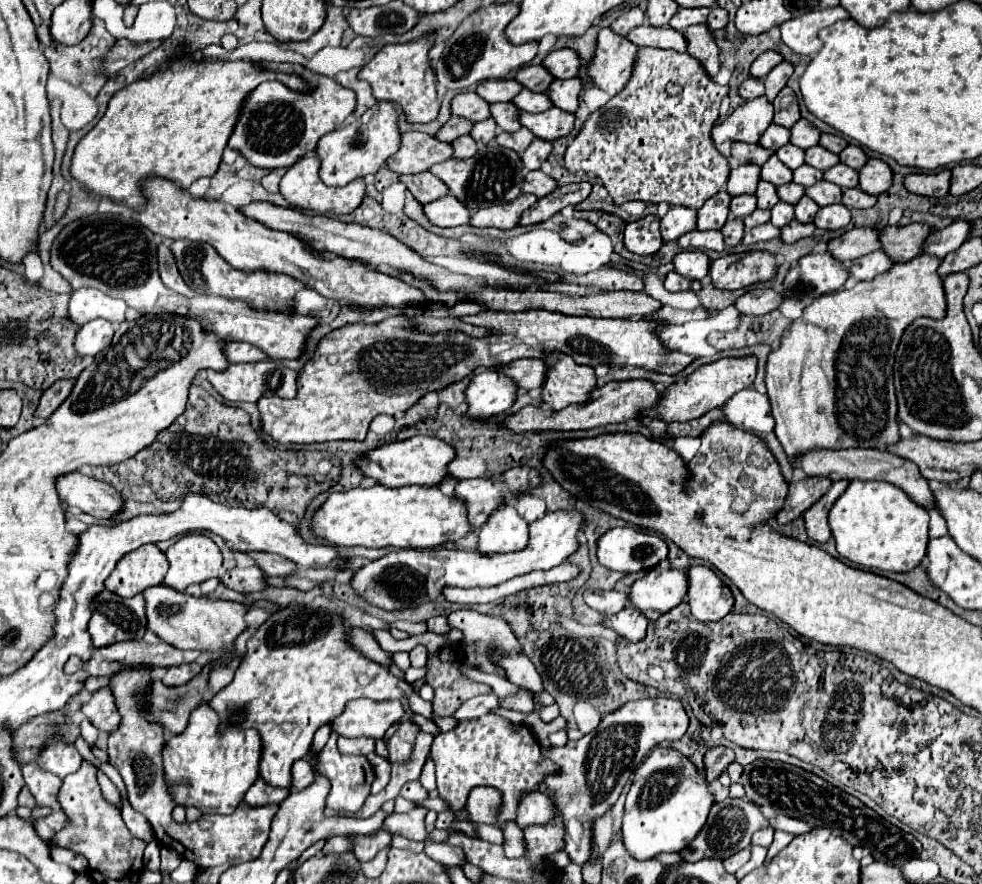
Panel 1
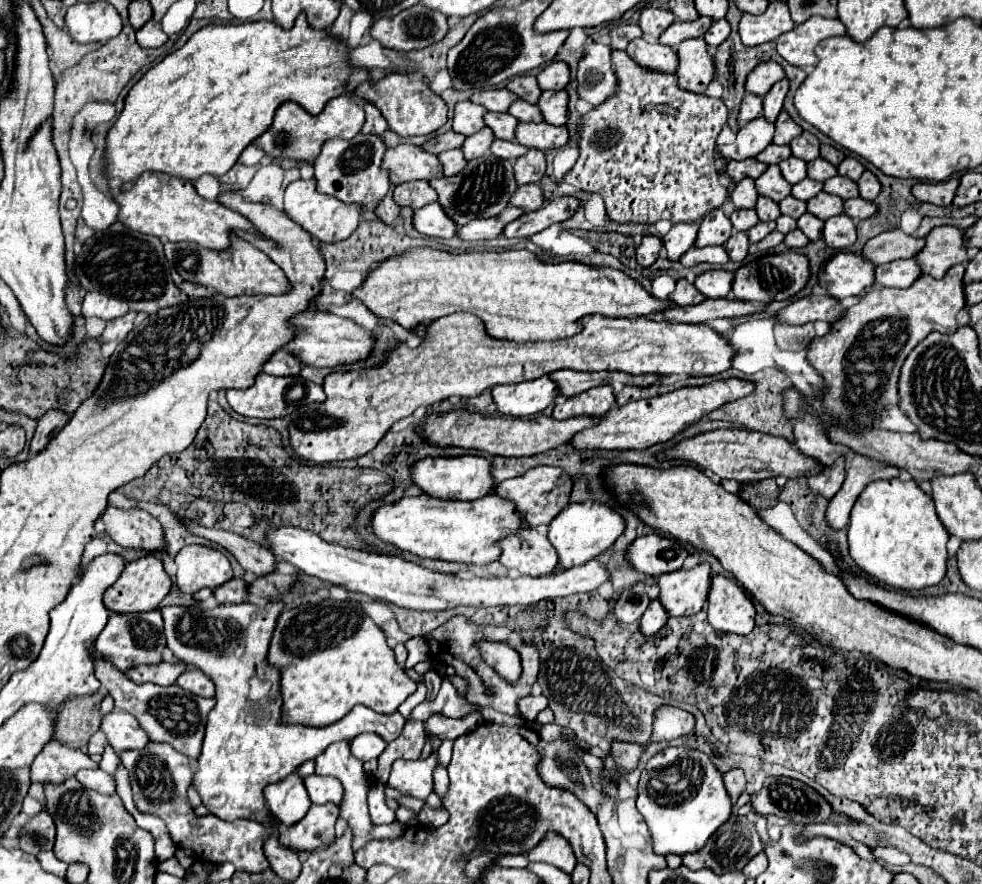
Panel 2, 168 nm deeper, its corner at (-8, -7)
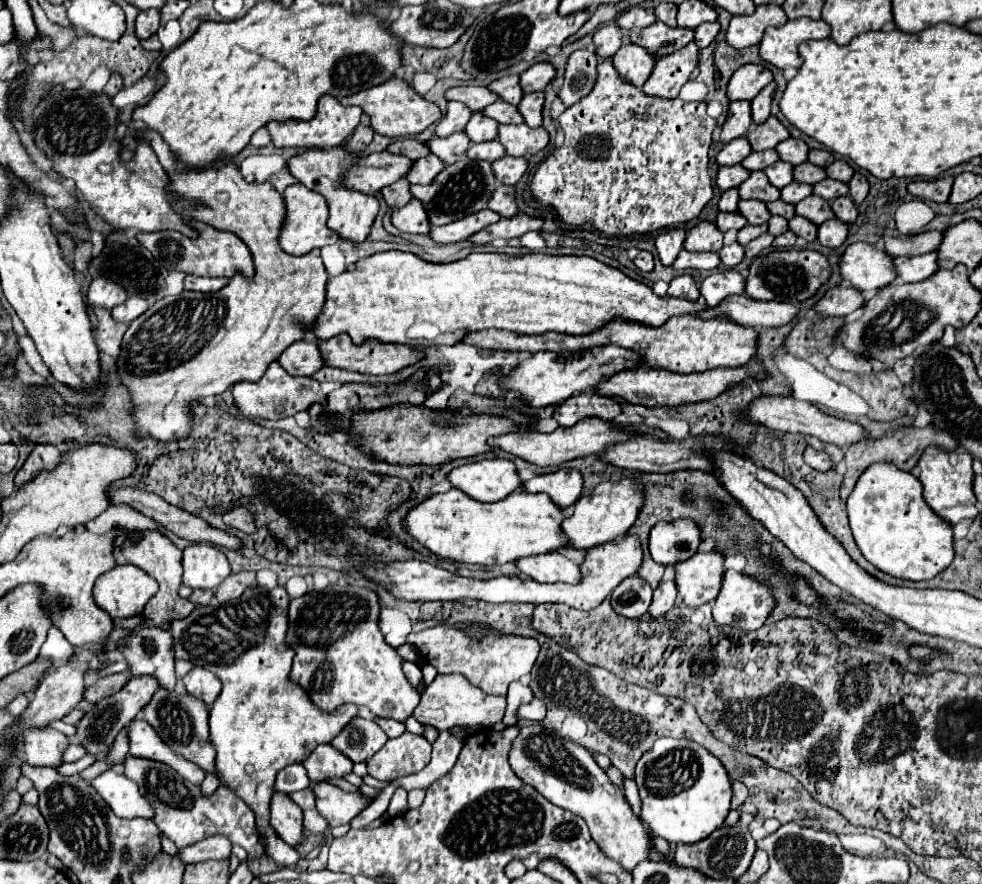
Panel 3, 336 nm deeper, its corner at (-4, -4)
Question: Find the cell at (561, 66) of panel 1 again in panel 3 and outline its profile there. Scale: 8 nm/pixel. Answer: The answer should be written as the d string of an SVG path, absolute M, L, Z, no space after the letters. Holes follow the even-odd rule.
M536 63L528 71L520 73L520 87L524 93L544 91L544 87L554 79L556 71L550 63Z

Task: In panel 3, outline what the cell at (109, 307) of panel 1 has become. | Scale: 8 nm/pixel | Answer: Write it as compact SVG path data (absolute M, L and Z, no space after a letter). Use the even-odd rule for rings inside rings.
M96 277L88 289L88 301L94 305L106 307L106 309L114 309L116 305L124 303L126 297L128 295L124 293L124 287L116 285L114 281L108 281L104 277Z

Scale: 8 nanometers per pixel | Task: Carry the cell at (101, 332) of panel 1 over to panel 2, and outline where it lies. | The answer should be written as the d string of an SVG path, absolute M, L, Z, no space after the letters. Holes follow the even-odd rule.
M128 312L126 316L122 318L116 318L116 320L110 320L104 328L104 332L100 334L102 342L110 342L110 340L124 340L124 336L132 330L132 316L136 316L136 312Z

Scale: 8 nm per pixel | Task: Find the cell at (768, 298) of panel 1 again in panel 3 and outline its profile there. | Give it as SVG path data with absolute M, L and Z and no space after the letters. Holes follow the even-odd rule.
M834 287L830 289L818 303L816 311L822 315L834 315L834 317L848 317L852 311L860 309L864 305L864 297L858 289L852 287Z

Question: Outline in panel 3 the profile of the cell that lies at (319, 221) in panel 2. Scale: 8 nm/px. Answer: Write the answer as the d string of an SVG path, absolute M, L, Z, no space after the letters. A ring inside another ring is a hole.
M302 183L290 185L284 191L284 205L286 205L286 215L284 215L284 223L278 235L278 243L282 247L284 253L288 255L306 255L312 249L320 249L324 245L332 245L338 241L338 235L334 231L328 229L326 221L328 221L328 203L326 199L316 193L306 189Z

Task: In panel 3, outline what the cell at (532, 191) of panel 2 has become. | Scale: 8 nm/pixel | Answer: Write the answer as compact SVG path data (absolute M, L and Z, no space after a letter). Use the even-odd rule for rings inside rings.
M500 185L496 189L496 193L492 193L490 201L488 201L488 209L498 213L500 217L512 217L518 213L516 203L514 203L514 187L510 185Z

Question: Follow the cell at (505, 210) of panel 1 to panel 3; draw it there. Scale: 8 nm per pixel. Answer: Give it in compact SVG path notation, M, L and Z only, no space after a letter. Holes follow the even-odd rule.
M488 209L472 213L468 217L462 217L460 221L452 221L444 227L430 227L428 237L436 243L456 243L456 241L464 241L468 239L472 233L496 223L500 219L500 215L490 213Z

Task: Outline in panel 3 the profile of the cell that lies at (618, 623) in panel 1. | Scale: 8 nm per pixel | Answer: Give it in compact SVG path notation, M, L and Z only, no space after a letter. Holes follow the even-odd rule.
M662 581L656 589L654 589L654 599L652 599L652 605L648 609L648 613L656 619L660 615L664 615L666 611L670 611L676 603L676 583L674 581Z

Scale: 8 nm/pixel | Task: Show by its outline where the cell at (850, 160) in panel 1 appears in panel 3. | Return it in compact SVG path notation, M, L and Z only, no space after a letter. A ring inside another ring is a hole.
M834 161L830 167L826 167L826 175L830 179L836 179L836 181L842 181L842 183L848 183L850 177L852 177L852 167L846 163L846 161Z

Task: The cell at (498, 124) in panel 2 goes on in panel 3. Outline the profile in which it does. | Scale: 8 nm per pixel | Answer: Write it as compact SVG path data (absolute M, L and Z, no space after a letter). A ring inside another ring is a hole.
M474 113L464 129L468 135L470 143L482 143L482 141L492 141L498 135L498 123L492 121L490 117L484 117L480 113Z

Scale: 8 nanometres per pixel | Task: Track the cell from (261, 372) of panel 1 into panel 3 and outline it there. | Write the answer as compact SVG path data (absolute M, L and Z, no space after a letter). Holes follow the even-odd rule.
M278 361L270 363L266 373L262 375L260 381L250 383L250 381L240 381L232 389L236 405L240 407L244 417L260 417L260 419L282 419L296 415L298 411L308 409L312 403L324 403L324 395L320 391L320 383L312 377L292 377L288 375Z

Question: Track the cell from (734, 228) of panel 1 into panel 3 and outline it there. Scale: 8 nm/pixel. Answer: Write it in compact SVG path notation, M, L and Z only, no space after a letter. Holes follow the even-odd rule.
M732 243L728 247L722 247L718 255L720 255L722 265L726 265L728 269L732 269L732 267L736 267L744 259L744 247L740 243Z

